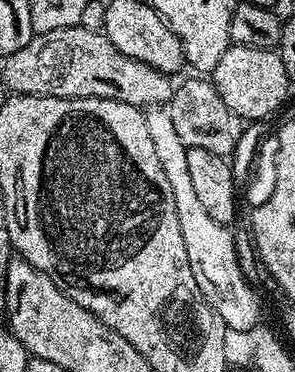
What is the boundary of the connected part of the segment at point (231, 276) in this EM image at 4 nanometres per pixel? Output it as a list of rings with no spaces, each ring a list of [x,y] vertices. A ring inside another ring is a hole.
[[[165,106],[151,107],[145,112],[146,124],[152,133],[152,141],[156,145],[156,157],[160,157],[160,165],[164,169],[164,177],[168,177],[168,185],[172,185],[172,197],[176,201],[176,217],[180,217],[180,233],[184,233],[184,250],[188,252],[188,265],[192,265],[192,277],[196,277],[196,285],[206,294],[206,299],[216,309],[216,313],[226,322],[231,331],[251,331],[259,326],[262,307],[258,304],[258,295],[253,291],[251,280],[246,279],[238,260],[235,232],[229,226],[220,224],[205,211],[204,205],[196,197],[192,176],[188,173],[188,157],[184,141],[176,134],[172,125],[172,117]]]

